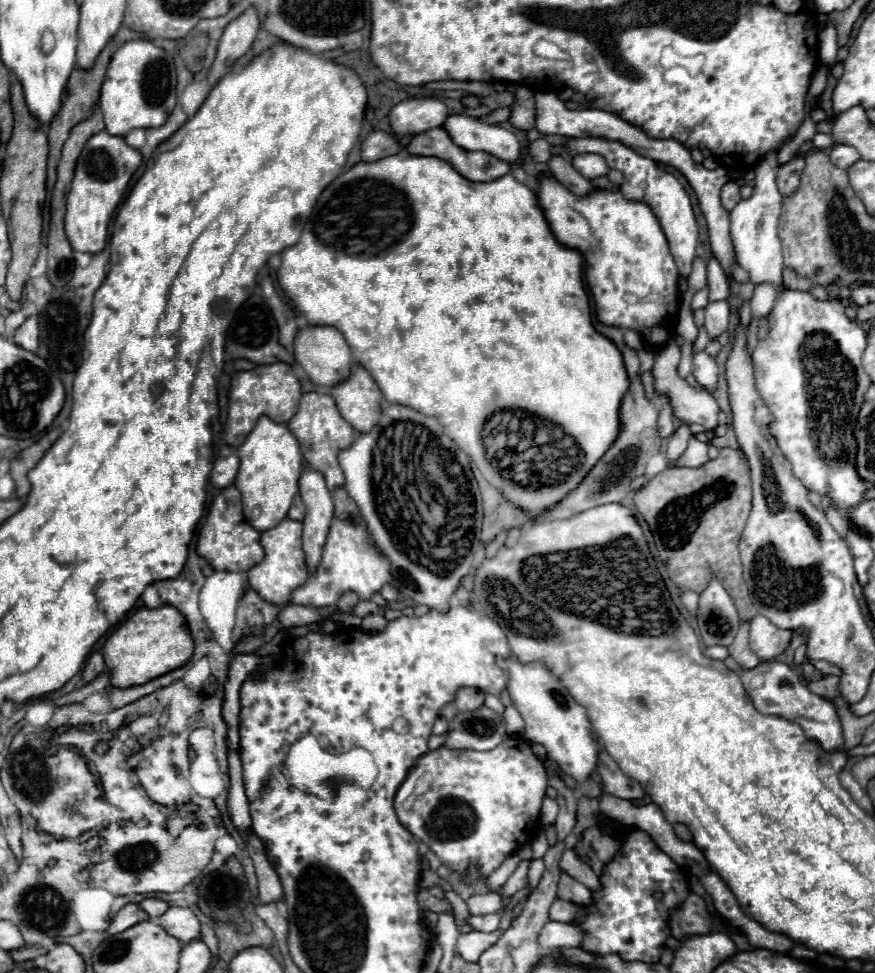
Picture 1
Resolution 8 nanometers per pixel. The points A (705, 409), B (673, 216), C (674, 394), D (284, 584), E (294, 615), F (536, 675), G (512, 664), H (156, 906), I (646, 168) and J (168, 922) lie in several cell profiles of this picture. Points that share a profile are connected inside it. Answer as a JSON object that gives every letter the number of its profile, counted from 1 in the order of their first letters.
{"A":1,"B":2,"C":1,"D":3,"E":4,"F":5,"G":5,"H":6,"I":2,"J":7}

